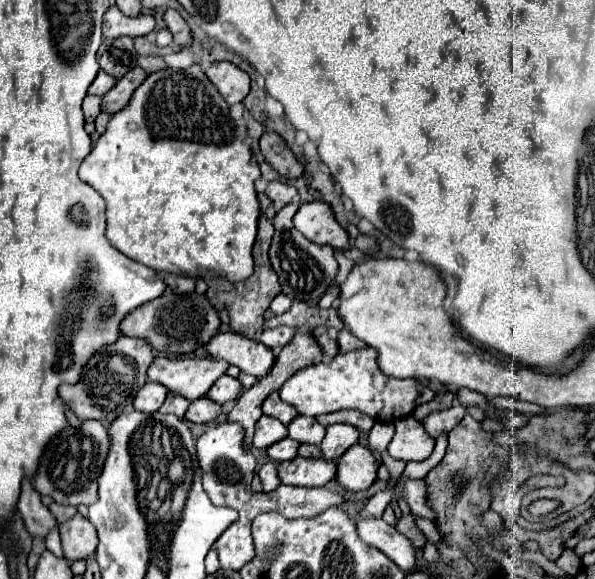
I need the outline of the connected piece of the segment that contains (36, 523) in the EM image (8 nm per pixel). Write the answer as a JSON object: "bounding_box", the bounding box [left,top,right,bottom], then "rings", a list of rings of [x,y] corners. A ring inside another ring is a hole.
{"bounding_box":[16,478,58,538],"rings":[[[30,478],[22,480],[22,492],[20,492],[16,510],[20,512],[26,530],[34,538],[36,536],[44,538],[54,526],[58,526],[58,522],[54,520],[50,510],[40,502],[40,494],[34,490]]]}

